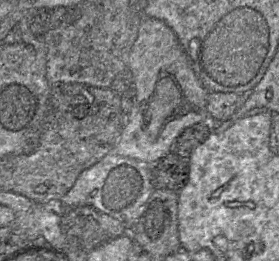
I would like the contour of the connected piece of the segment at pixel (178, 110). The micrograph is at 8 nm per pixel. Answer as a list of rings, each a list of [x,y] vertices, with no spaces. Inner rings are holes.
[[[143,17],[129,54],[128,70],[133,77],[136,98],[132,109],[125,115],[125,125],[114,147],[114,152],[151,166],[173,152],[176,139],[185,129],[203,123],[210,116],[206,107],[208,92],[202,87],[192,70],[176,34],[159,19]]]

